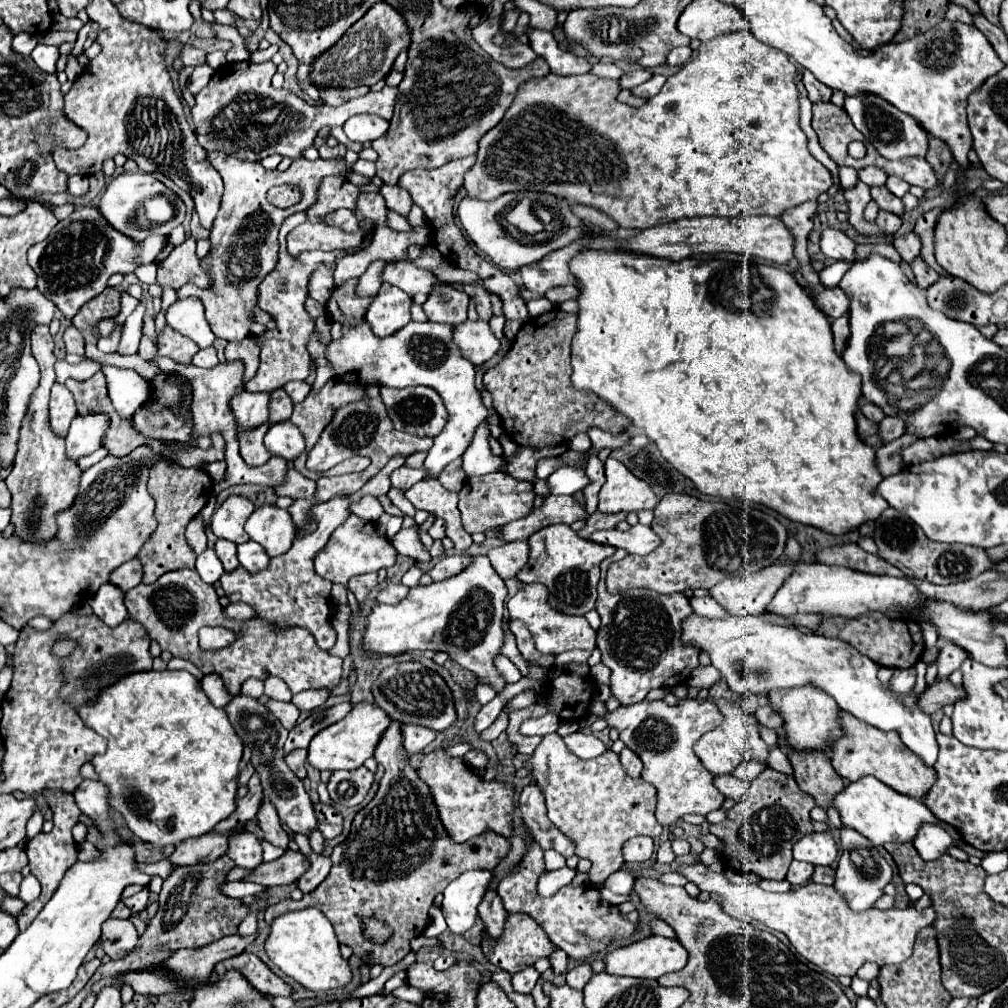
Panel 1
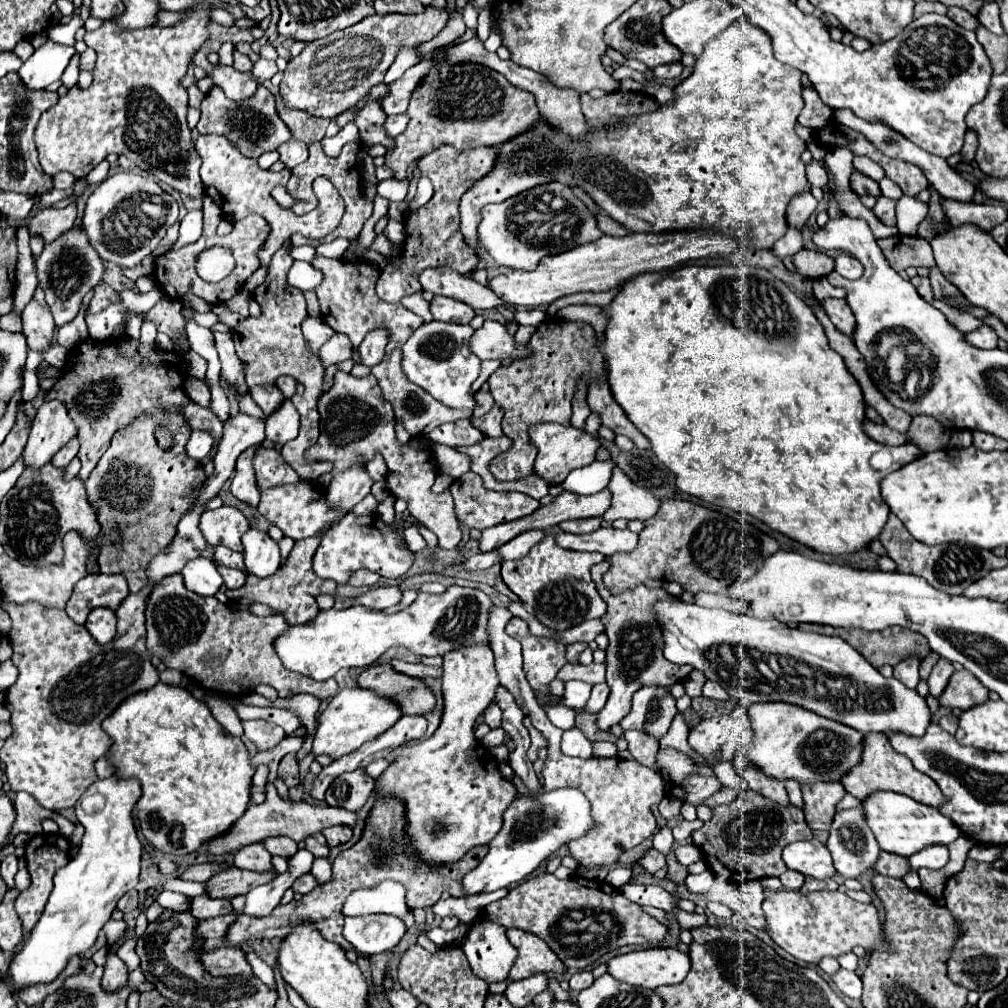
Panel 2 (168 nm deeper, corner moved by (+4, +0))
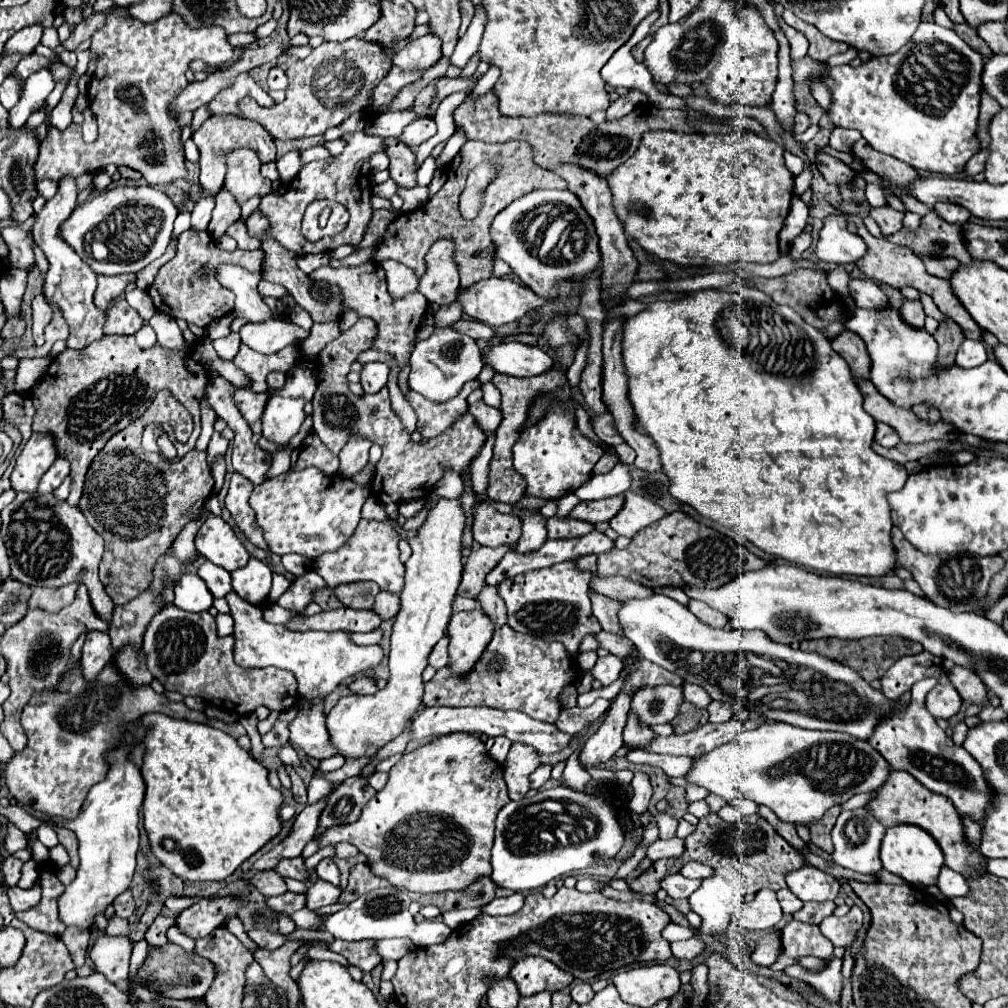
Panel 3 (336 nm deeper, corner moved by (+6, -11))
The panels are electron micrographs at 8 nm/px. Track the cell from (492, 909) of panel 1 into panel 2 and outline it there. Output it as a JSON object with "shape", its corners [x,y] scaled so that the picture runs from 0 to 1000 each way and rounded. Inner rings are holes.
{"shape":[[[472,910],[466,916],[458,941],[468,963],[484,975],[502,971],[512,949],[512,941],[502,930],[502,922],[480,910]]]}

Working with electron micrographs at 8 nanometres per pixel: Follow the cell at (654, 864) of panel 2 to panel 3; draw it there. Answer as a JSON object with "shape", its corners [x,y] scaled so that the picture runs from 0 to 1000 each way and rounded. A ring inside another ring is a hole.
{"shape":[[[667,867],[657,873],[657,881],[663,885],[665,891],[683,891],[690,881],[694,879],[694,873],[683,873],[677,867]]]}

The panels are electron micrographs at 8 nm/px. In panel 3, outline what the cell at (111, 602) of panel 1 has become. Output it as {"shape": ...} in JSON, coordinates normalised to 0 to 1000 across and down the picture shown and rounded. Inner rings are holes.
{"shape":[[[87,627],[79,655],[83,675],[91,677],[101,667],[101,663],[109,657],[109,653],[111,653],[109,631],[105,627]]]}

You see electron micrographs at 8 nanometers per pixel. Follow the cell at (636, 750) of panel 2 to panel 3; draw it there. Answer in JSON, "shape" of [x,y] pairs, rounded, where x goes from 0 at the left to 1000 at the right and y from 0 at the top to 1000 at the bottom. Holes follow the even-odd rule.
{"shape":[[[625,704],[623,706],[623,716],[621,716],[621,722],[619,722],[619,736],[621,738],[643,738],[643,734],[647,734],[647,730],[651,730],[643,718],[635,716],[633,710]]]}

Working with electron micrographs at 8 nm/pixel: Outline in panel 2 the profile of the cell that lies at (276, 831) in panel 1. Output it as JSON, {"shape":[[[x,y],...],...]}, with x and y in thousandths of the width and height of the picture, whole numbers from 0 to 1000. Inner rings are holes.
{"shape":[[[276,828],[276,830],[264,830],[262,832],[262,840],[270,846],[270,848],[280,848],[280,850],[290,850],[296,844],[296,838],[292,834],[288,834],[288,830]]]}

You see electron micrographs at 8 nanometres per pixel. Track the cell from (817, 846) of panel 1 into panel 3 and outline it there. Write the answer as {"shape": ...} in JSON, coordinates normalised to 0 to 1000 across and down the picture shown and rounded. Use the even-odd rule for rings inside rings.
{"shape":[[[796,859],[790,865],[784,865],[780,869],[780,877],[784,885],[796,895],[827,893],[833,883],[833,877],[827,869],[806,859]]]}

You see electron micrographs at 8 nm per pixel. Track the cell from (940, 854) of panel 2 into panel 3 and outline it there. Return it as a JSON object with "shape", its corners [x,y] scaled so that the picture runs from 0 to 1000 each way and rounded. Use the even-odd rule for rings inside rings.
{"shape":[[[935,861],[933,863],[933,873],[931,873],[931,883],[935,885],[935,889],[942,895],[942,891],[954,891],[954,889],[958,889],[960,887],[960,877],[958,877],[958,873],[952,869],[952,867],[948,867],[948,865],[944,865],[942,861]]]}

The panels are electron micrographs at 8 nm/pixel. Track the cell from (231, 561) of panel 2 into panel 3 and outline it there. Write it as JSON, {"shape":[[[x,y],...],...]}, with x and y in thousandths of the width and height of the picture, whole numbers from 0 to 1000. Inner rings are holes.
{"shape":[[[206,556],[202,560],[198,560],[194,569],[204,577],[204,581],[212,593],[222,593],[230,585],[228,569],[222,563],[216,563],[214,560],[210,560]]]}

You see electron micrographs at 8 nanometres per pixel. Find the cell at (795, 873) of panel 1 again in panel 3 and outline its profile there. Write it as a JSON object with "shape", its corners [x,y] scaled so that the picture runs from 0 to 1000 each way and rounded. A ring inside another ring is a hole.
{"shape":[[[782,881],[772,885],[770,889],[772,889],[772,895],[774,895],[778,907],[788,907],[788,905],[792,905],[798,899],[794,893],[790,893],[790,889],[786,889],[786,885],[782,885]]]}

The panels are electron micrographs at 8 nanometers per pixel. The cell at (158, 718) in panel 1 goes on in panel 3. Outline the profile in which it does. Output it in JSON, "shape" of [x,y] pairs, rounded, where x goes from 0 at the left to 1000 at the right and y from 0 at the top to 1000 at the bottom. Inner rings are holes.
{"shape":[[[145,708],[139,716],[149,720],[145,732],[139,736],[145,740],[141,758],[141,770],[145,776],[145,792],[141,800],[143,821],[153,849],[165,861],[181,873],[218,875],[264,835],[278,827],[278,800],[282,796],[280,786],[268,780],[266,764],[256,758],[248,746],[240,744],[228,728],[206,718],[175,714],[163,708]]]}

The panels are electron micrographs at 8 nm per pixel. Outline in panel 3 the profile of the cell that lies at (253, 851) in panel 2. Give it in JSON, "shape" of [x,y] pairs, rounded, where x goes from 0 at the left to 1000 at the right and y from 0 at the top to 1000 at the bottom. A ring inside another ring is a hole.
{"shape":[[[260,865],[250,873],[250,879],[262,889],[278,889],[284,885],[284,875],[276,865]]]}

